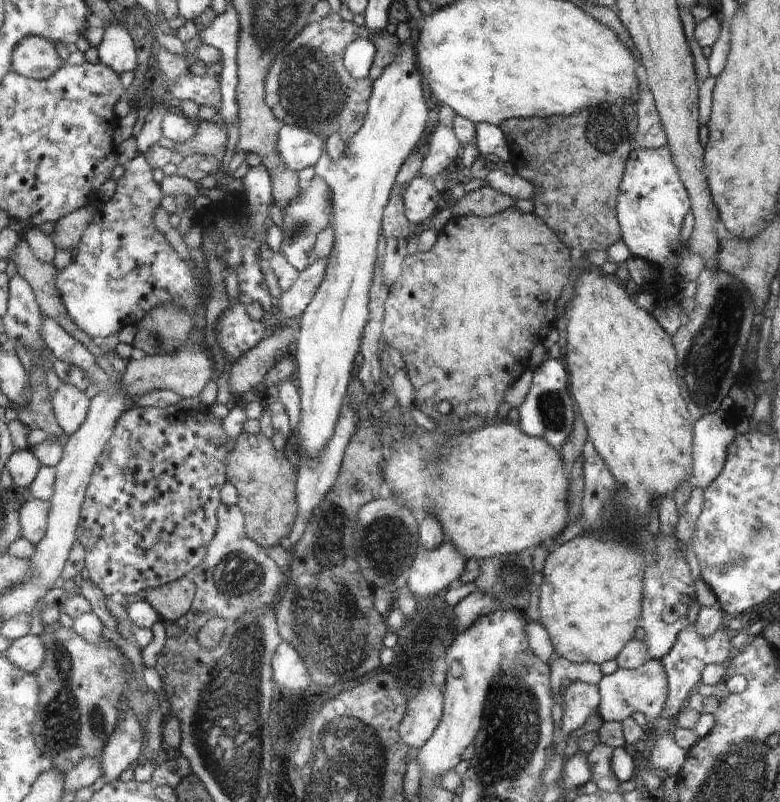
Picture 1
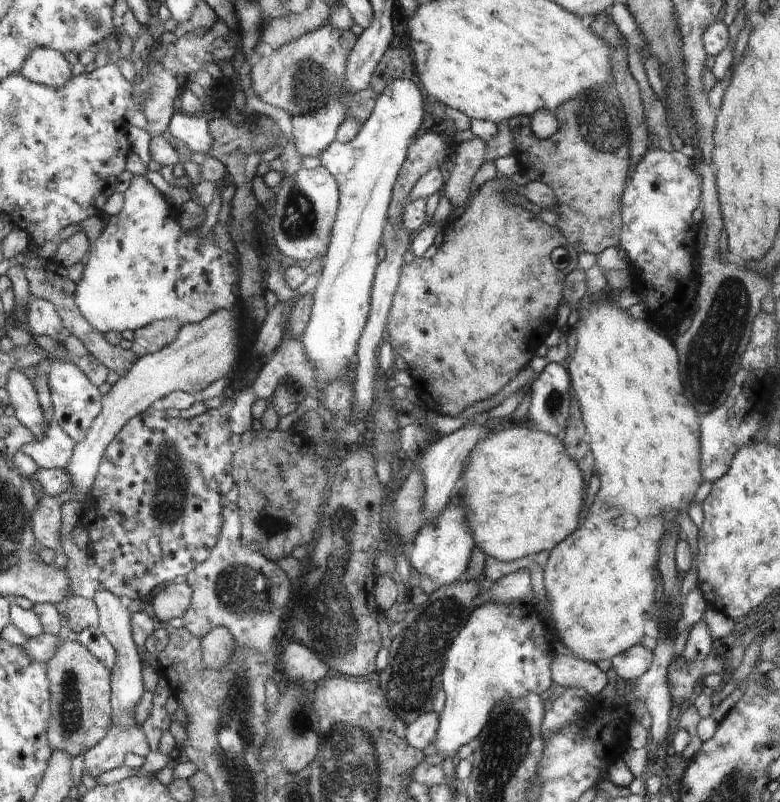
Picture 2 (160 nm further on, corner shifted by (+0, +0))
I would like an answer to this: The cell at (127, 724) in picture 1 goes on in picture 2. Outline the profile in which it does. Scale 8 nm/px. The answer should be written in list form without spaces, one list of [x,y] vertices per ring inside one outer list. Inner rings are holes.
[[[101,587],[96,592],[96,597],[93,599],[99,616],[100,632],[110,642],[112,648],[116,652],[116,664],[111,671],[111,720],[112,727],[126,730],[130,726],[138,725],[135,718],[131,716],[133,708],[139,704],[143,693],[143,678],[141,655],[138,653],[136,644],[132,637],[130,624],[130,612],[122,606],[121,598],[115,596],[104,587]]]

